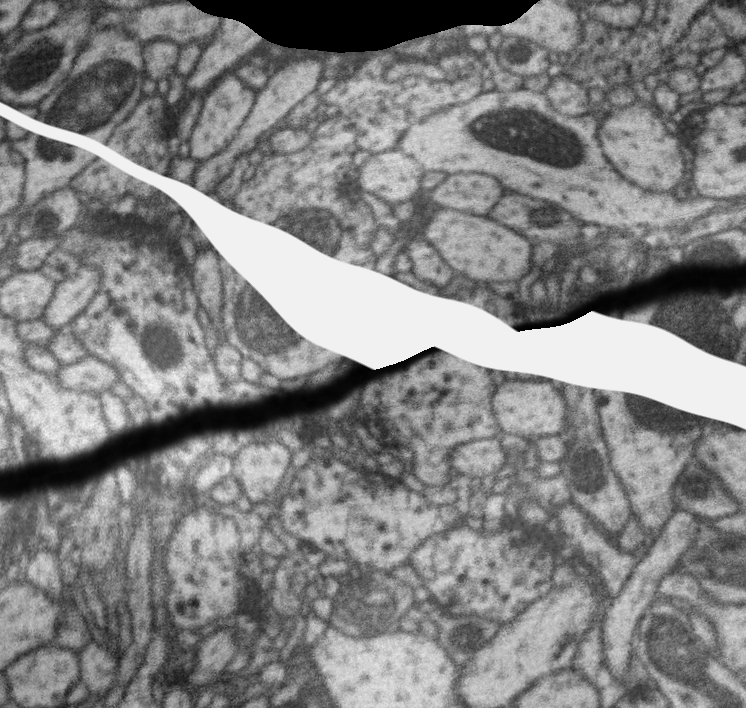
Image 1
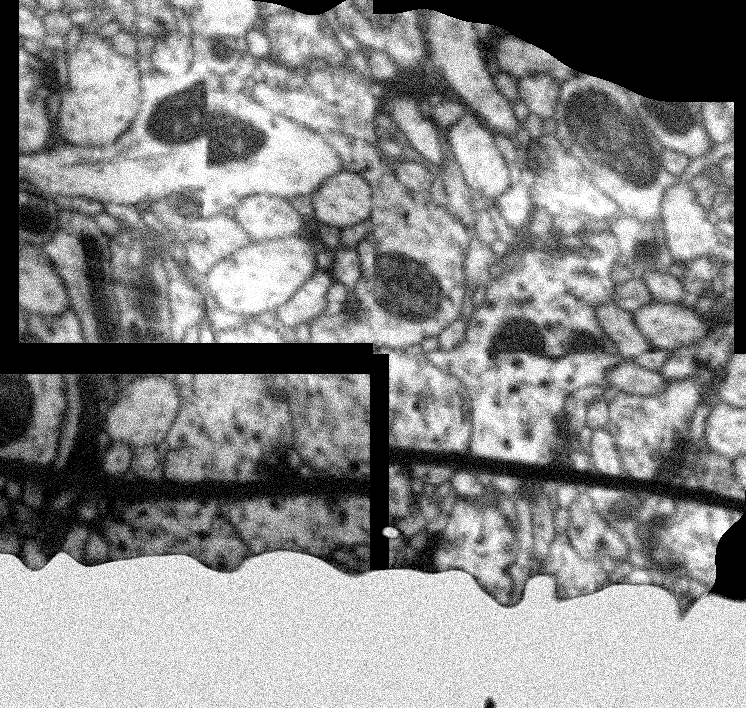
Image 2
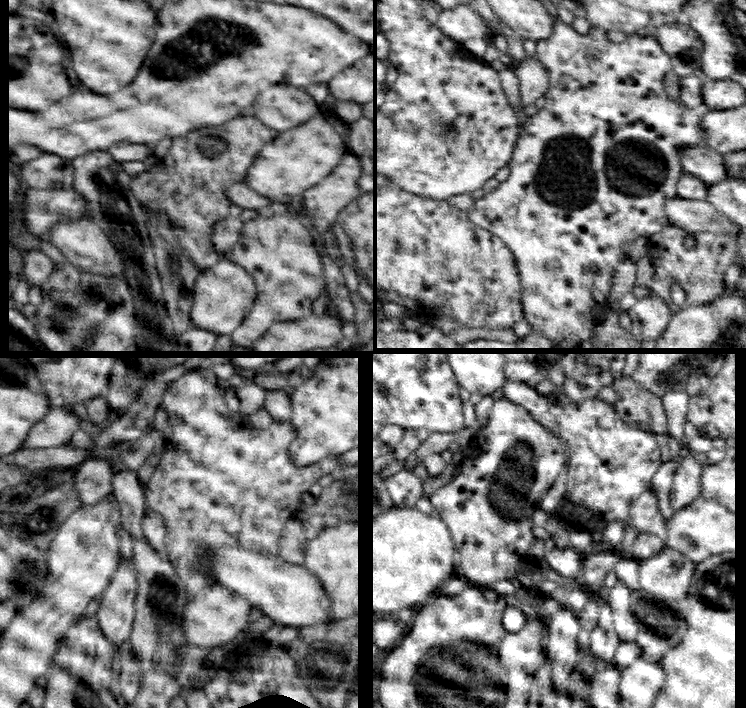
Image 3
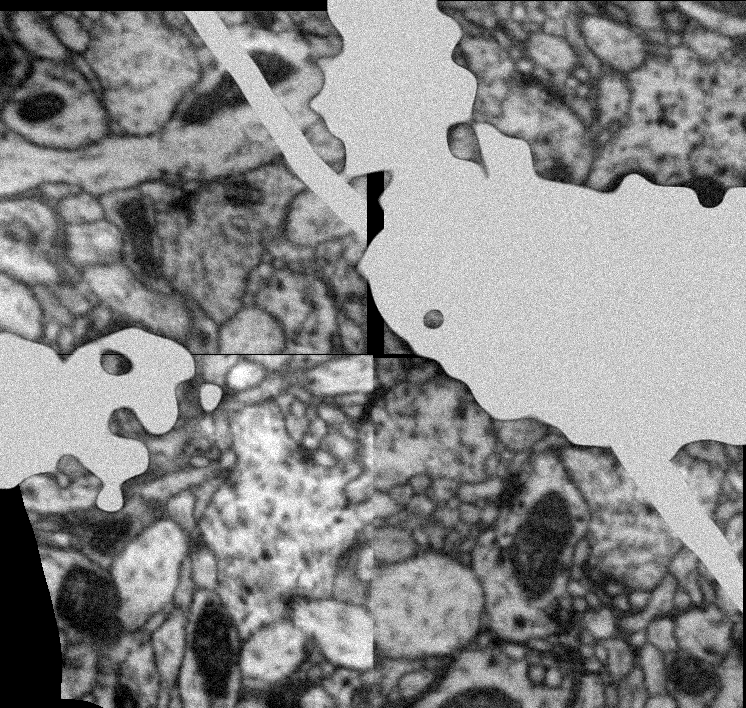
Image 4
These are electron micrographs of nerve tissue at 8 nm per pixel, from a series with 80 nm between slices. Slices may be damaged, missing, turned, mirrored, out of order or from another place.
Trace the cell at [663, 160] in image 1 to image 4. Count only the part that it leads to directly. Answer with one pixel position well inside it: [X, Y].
[145, 66]

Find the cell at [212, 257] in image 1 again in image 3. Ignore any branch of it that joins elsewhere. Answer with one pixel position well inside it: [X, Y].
[532, 77]

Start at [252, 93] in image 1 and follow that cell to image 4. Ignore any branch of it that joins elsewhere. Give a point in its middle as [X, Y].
[611, 42]

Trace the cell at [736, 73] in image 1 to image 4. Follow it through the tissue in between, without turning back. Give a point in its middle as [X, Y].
[69, 34]

